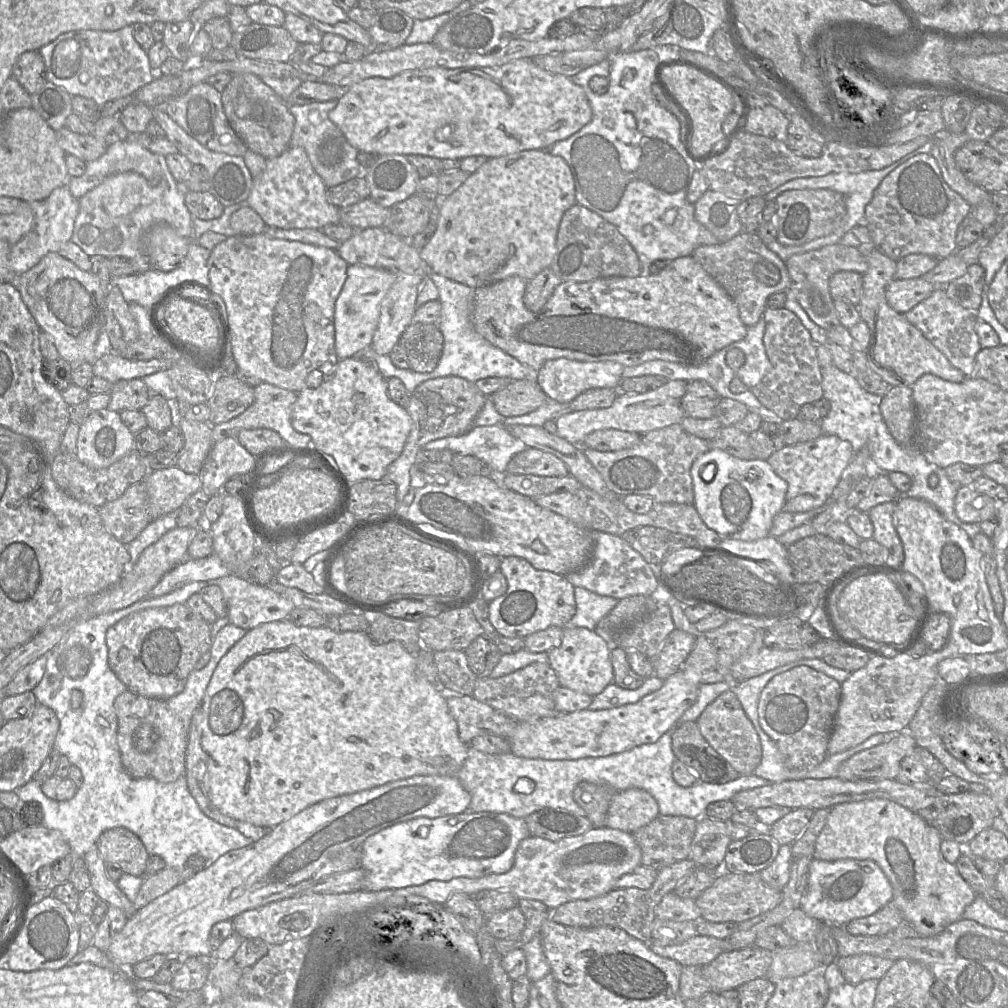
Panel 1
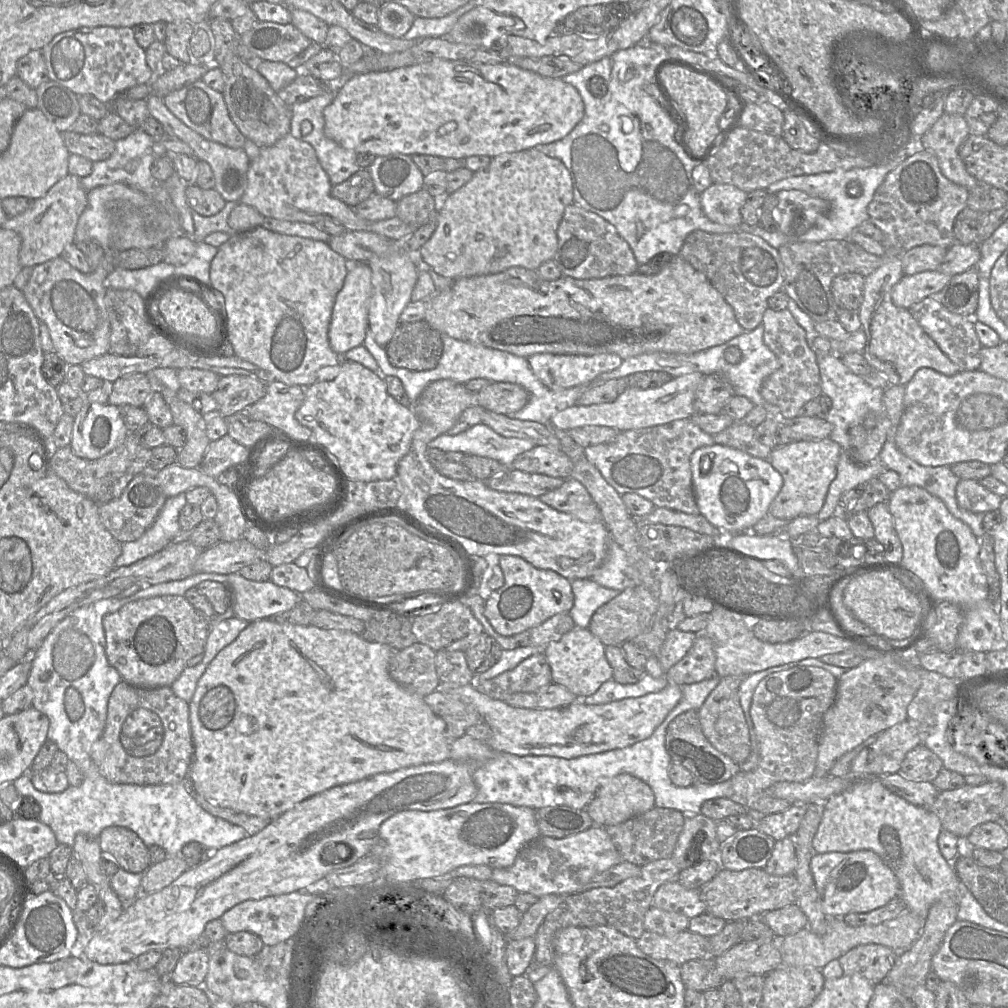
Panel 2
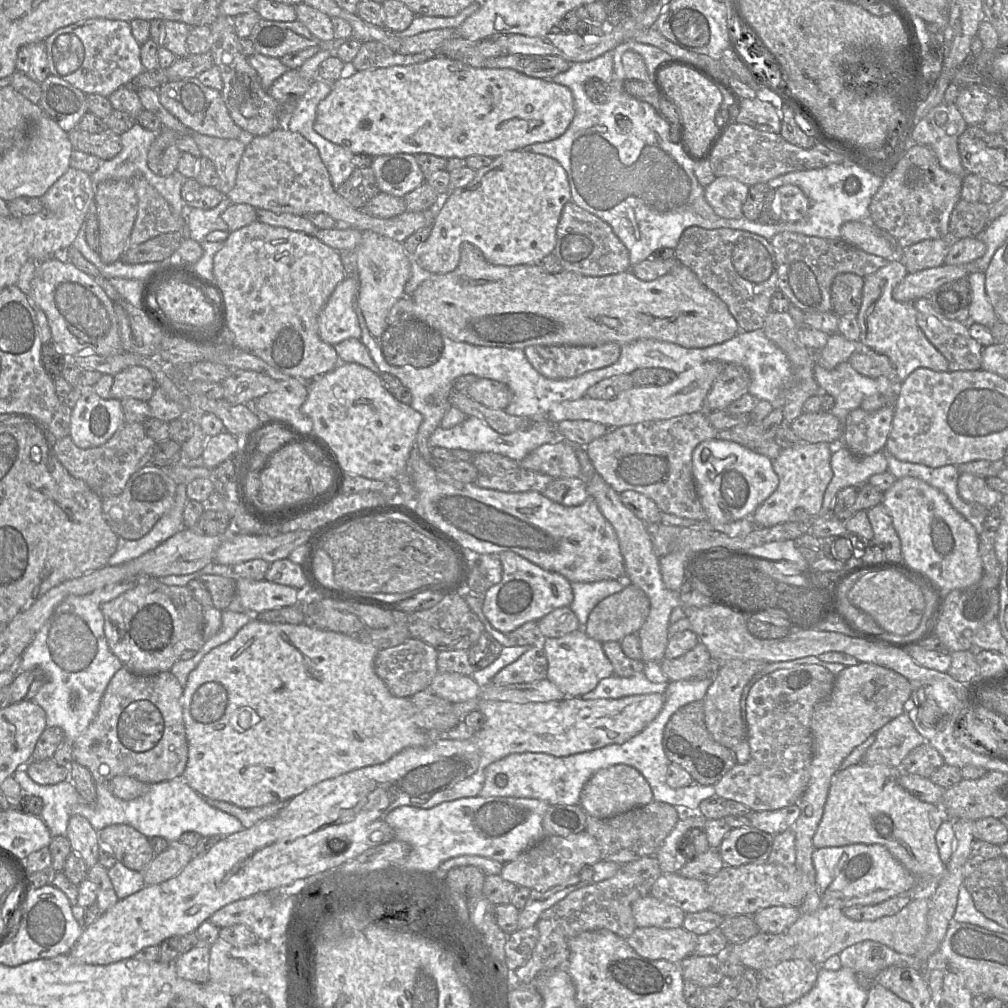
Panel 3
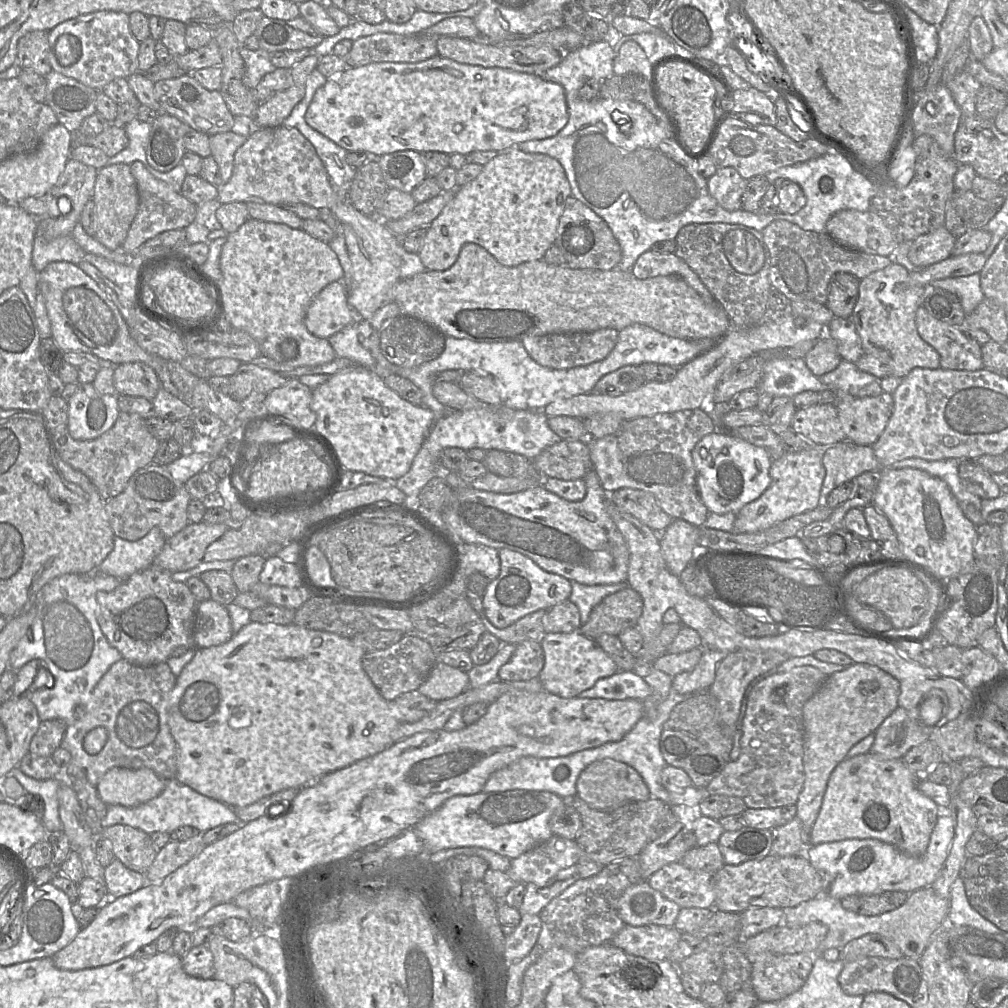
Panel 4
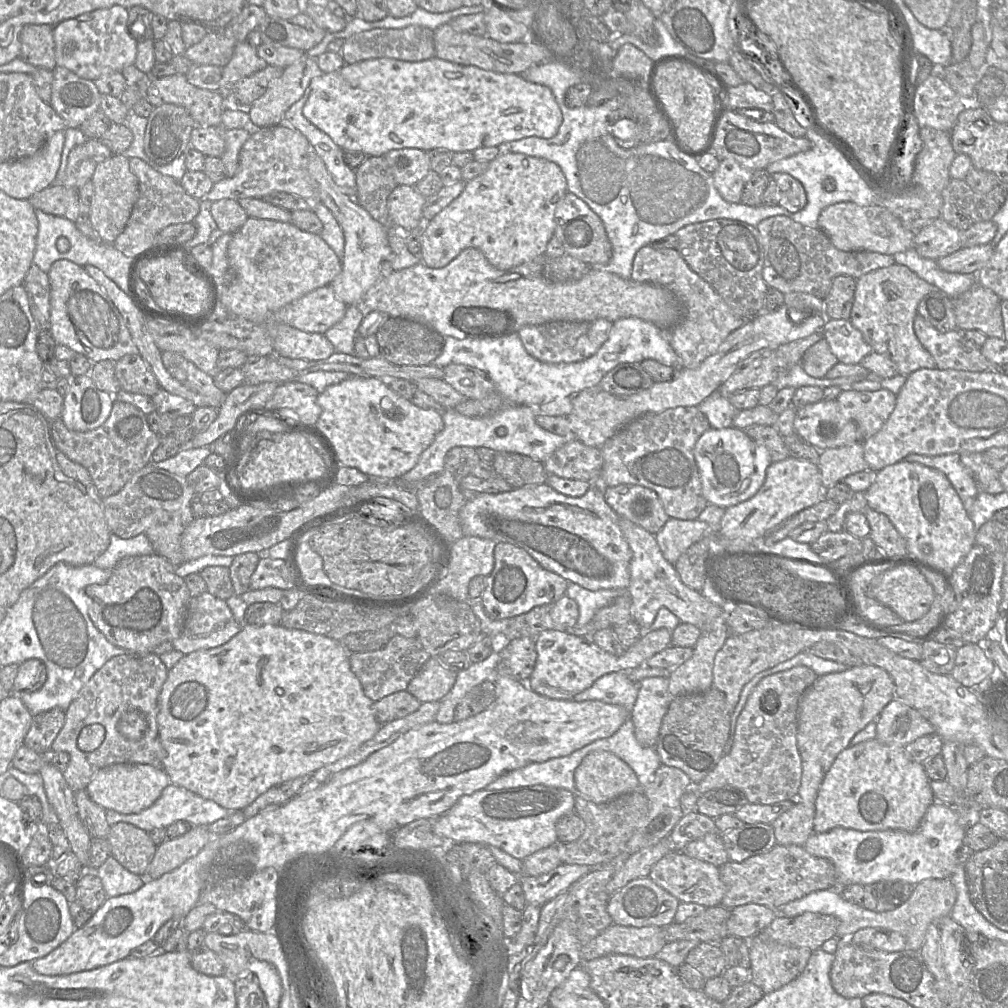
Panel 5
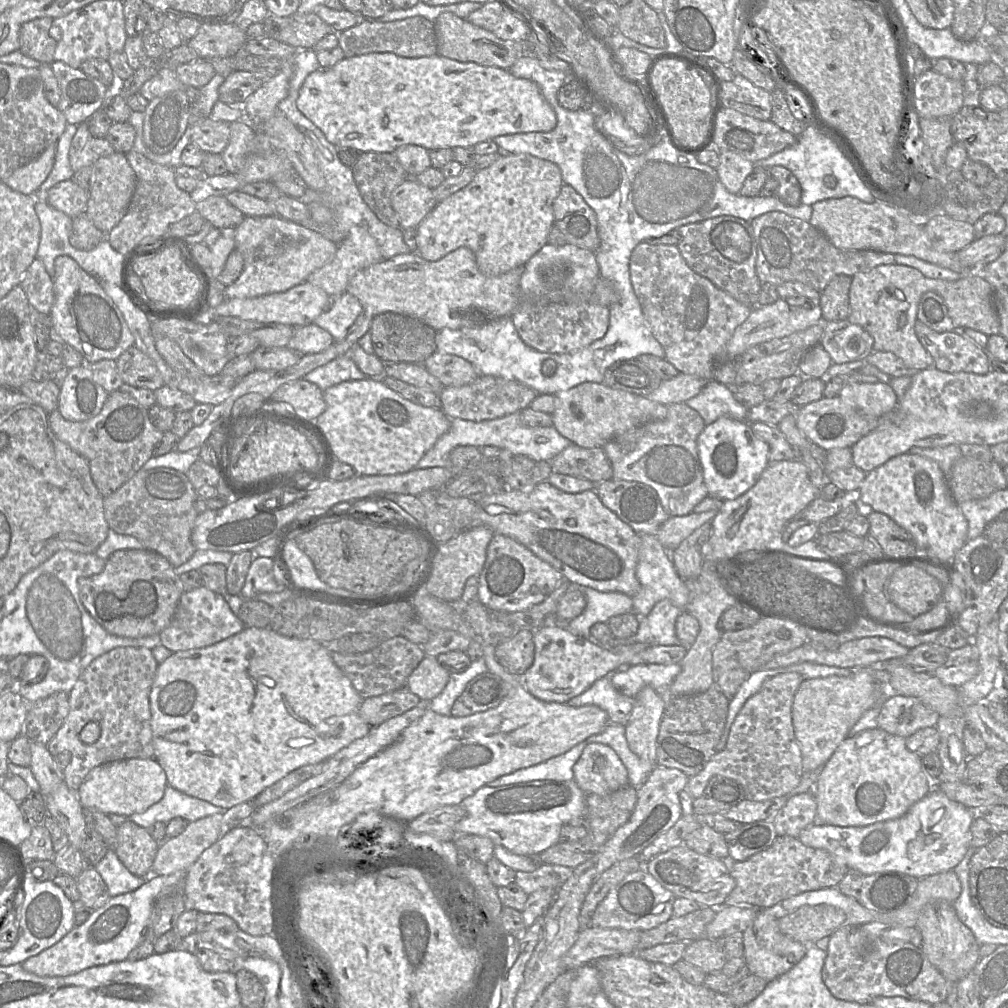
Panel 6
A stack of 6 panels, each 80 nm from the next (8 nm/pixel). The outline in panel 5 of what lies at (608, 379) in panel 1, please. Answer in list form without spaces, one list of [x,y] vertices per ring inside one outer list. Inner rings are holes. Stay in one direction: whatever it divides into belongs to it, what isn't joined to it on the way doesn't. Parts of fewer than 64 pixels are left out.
[[[606,319],[594,321],[551,321],[541,325],[528,325],[518,334],[526,351],[544,363],[560,364],[585,360],[593,356],[609,337],[612,322]]]

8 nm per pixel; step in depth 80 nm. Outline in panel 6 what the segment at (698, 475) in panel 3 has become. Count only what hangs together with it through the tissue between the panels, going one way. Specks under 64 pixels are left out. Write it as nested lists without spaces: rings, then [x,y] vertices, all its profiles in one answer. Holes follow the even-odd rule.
[[[720,417],[706,425],[698,437],[698,455],[708,494],[732,500],[750,489],[769,463],[769,446],[757,437],[747,421]]]

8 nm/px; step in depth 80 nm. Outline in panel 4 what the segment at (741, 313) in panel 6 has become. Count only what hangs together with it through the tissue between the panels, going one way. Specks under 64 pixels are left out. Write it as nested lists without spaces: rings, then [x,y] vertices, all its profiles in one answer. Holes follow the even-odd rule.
[[[648,250],[642,253],[631,270],[638,279],[677,275],[692,287],[708,304],[716,302],[699,277],[674,253],[657,253]]]

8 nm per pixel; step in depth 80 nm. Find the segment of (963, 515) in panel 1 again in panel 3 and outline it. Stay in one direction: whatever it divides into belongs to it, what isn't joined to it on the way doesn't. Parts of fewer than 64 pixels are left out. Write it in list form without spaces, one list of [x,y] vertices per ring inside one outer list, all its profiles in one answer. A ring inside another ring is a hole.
[[[961,473],[958,478],[957,489],[960,497],[966,502],[976,502],[987,509],[1001,507],[1003,494],[991,489],[984,478]]]

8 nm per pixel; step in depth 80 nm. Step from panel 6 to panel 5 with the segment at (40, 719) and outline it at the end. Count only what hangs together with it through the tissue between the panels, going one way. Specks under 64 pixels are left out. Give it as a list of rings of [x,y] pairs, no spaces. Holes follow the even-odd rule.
[[[58,707],[33,716],[31,726],[24,739],[24,745],[39,754],[45,754],[49,762],[49,750],[62,729],[65,718],[65,710]]]

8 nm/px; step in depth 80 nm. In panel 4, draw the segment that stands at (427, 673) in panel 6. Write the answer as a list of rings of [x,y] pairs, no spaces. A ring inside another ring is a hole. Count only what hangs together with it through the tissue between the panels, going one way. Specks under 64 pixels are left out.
[[[437,661],[418,691],[438,702],[456,697],[468,688],[469,676],[466,672]]]

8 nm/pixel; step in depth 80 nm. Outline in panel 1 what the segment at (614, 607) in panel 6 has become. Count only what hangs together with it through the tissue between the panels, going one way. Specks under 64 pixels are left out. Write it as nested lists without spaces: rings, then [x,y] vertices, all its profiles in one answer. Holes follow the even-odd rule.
[[[582,587],[574,588],[576,612],[570,620],[572,627],[595,630],[599,622],[616,606],[618,600],[598,595]]]

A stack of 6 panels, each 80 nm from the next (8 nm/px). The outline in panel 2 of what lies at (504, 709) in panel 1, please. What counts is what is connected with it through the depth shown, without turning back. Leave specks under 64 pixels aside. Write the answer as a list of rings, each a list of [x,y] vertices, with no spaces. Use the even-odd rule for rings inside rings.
[[[538,651],[514,669],[474,685],[490,698],[505,701],[511,694],[537,692],[550,683],[552,683],[551,668],[543,651]]]

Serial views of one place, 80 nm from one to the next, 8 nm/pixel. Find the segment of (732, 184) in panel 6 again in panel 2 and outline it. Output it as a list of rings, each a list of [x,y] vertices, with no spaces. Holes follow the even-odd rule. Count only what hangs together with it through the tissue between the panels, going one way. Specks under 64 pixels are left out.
[[[713,183],[700,195],[704,215],[714,223],[737,227],[742,223],[741,208],[747,193],[728,184]]]

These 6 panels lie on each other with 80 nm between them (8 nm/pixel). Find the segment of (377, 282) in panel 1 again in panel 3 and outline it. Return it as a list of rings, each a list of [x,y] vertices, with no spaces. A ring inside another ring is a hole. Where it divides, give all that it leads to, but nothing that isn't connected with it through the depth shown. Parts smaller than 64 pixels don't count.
[[[347,276],[334,289],[318,316],[318,334],[334,346],[348,338],[361,339],[361,328],[355,311],[359,291],[356,276]]]

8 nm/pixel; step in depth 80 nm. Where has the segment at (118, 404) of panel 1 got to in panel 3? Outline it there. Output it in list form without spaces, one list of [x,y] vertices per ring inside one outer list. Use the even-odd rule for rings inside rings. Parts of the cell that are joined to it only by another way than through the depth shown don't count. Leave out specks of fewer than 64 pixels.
[[[129,366],[113,377],[111,398],[122,400],[124,398],[135,398],[148,402],[157,387],[153,373],[144,366]]]

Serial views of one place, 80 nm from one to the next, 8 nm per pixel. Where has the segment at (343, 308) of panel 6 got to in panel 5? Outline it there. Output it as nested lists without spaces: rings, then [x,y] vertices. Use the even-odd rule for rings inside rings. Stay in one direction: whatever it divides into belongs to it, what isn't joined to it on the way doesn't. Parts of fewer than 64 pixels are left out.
[[[360,304],[349,305],[342,320],[326,331],[324,335],[337,352],[354,355],[355,338],[363,317]]]

